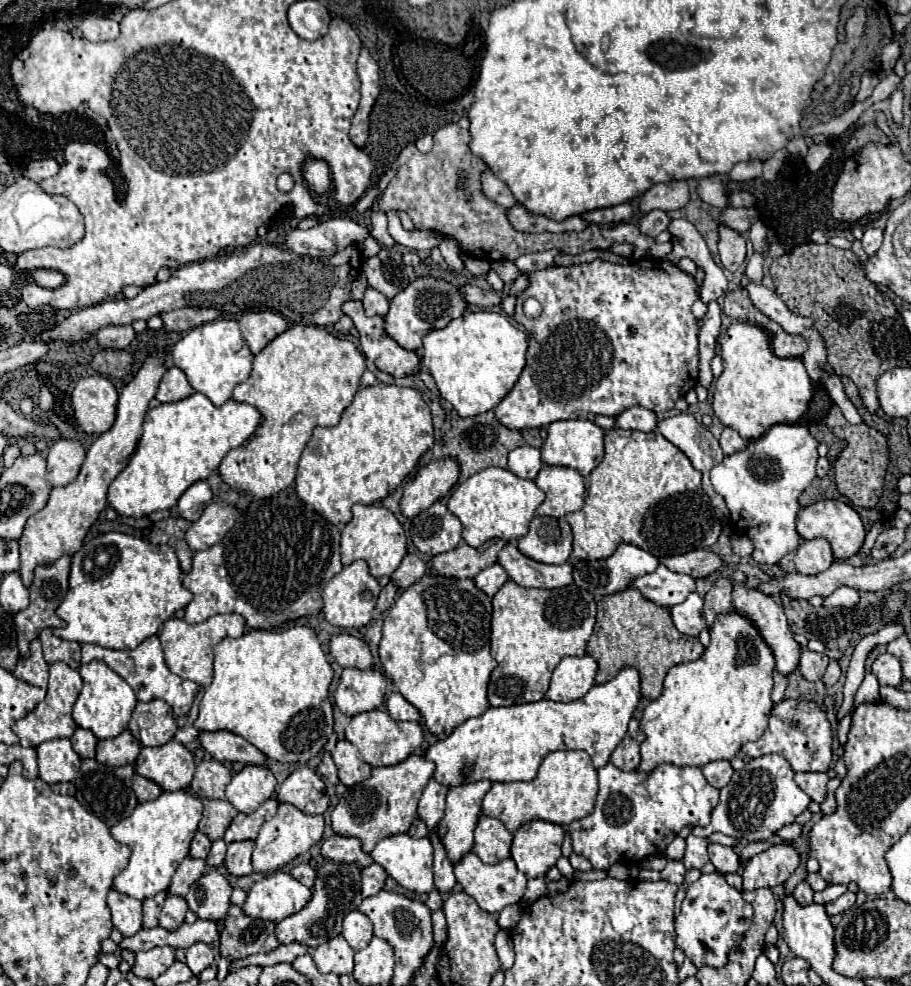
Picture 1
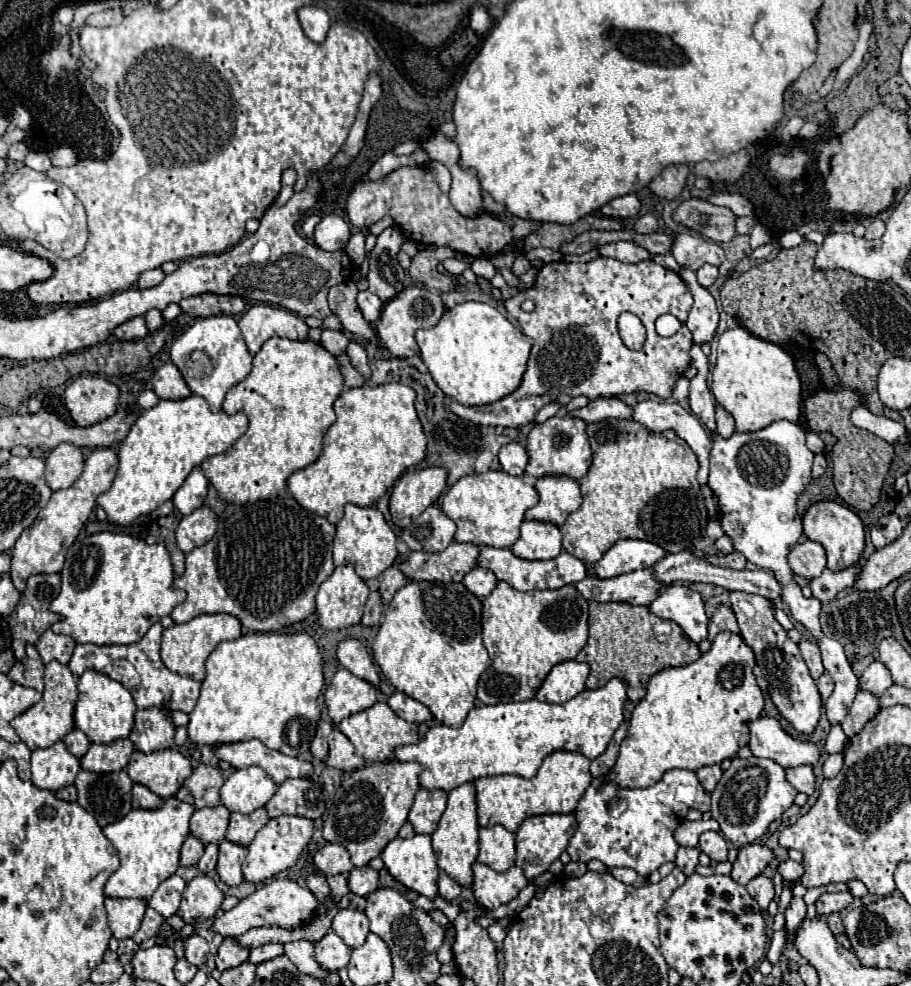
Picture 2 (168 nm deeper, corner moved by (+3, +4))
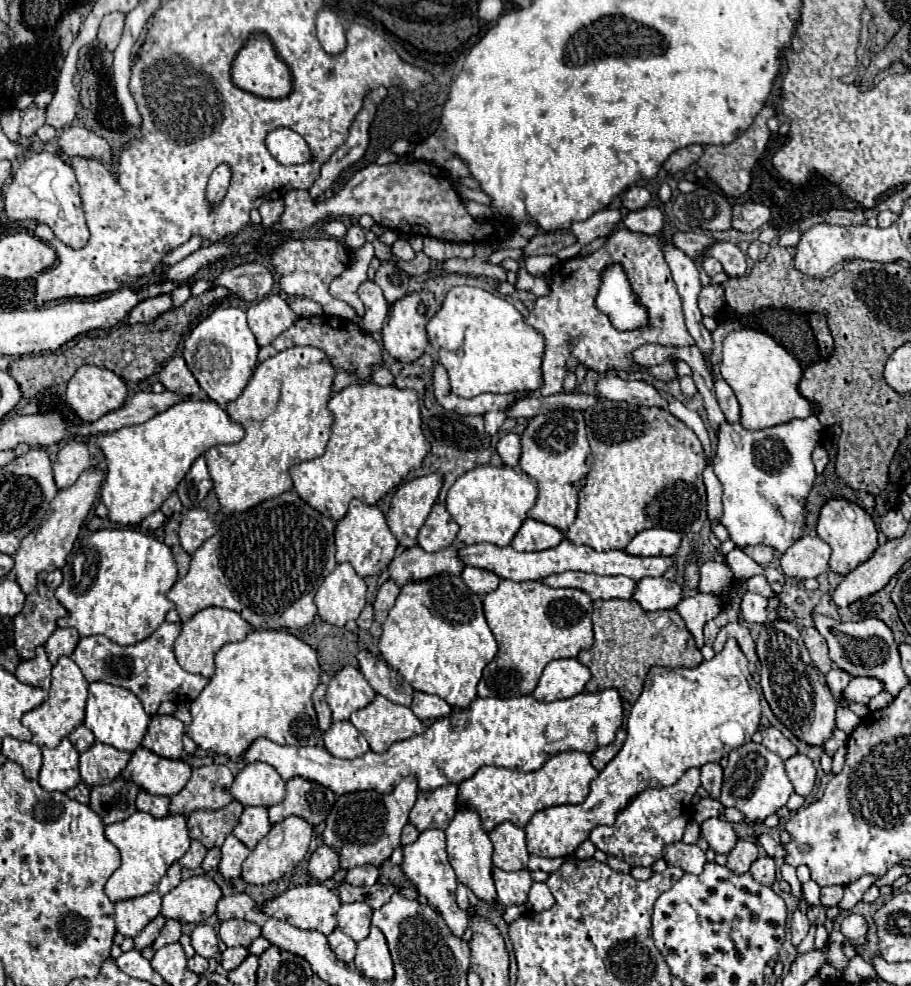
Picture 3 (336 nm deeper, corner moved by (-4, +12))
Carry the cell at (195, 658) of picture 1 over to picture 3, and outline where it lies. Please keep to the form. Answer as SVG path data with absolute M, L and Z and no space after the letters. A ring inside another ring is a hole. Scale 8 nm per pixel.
M204 608L198 614L194 614L190 620L180 624L180 634L174 642L174 654L178 664L192 672L192 674L202 674L206 678L210 678L214 674L214 654L228 642L238 642L244 640L246 634L252 630L252 626L234 610L226 610L226 608Z

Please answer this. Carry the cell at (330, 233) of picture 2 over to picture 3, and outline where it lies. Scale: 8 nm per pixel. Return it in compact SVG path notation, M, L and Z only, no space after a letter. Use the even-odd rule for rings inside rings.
M356 224L356 226L350 226L346 230L346 236L344 236L344 242L350 250L358 250L366 240L364 240L364 230Z

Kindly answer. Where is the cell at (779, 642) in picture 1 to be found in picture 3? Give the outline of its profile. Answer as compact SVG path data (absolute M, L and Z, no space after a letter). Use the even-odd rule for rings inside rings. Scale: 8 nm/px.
M778 597L768 600L768 619L774 624L772 628L762 628L756 640L760 672L762 672L760 686L772 712L790 732L794 732L800 740L812 746L822 746L834 730L836 700L830 688L826 686L824 674L812 664L808 648L800 636L800 630L794 624L778 620L776 606L779 603Z

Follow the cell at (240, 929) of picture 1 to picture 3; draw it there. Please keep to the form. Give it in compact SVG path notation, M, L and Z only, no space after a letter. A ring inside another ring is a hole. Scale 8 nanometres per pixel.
M226 948L224 952L222 952L222 966L224 966L224 970L234 970L236 966L240 966L242 964L242 960L248 956L250 952L248 952L248 948Z

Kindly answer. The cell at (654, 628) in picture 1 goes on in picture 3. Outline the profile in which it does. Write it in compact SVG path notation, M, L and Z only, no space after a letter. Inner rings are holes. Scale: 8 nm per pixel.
M596 600L592 624L594 644L588 664L592 678L586 684L586 692L616 688L624 700L634 704L644 690L644 678L652 666L694 668L704 660L676 610L648 612L636 600Z

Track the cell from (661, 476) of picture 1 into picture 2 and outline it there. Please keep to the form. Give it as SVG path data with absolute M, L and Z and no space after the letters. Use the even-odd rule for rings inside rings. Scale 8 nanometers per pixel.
M607 418L587 424L587 436L593 450L593 460L589 472L579 480L583 504L579 510L569 514L567 522L561 526L563 548L569 554L585 560L587 564L595 564L617 540L641 538L661 544L661 548L667 552L681 552L695 546L705 536L709 514L697 482L699 462L683 438L679 438L673 430L657 434L635 420L621 418Z

